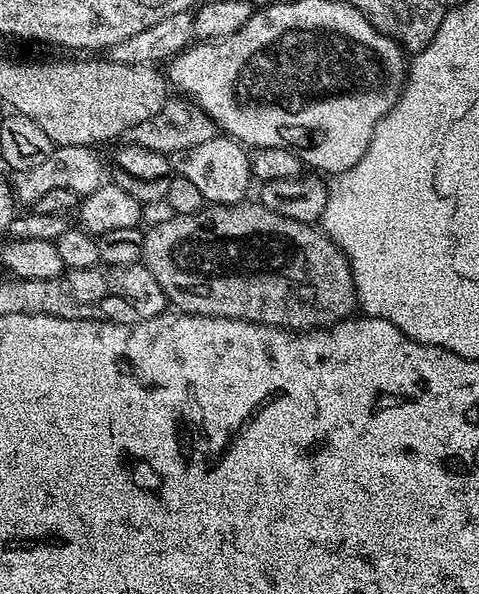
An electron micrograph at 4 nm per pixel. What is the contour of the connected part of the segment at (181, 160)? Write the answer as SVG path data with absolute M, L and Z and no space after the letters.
M217 134L212 140L198 142L171 153L170 168L175 175L187 178L209 205L236 203L239 205L241 203L239 200L248 192L248 180L253 179L248 157L245 145L227 135Z

